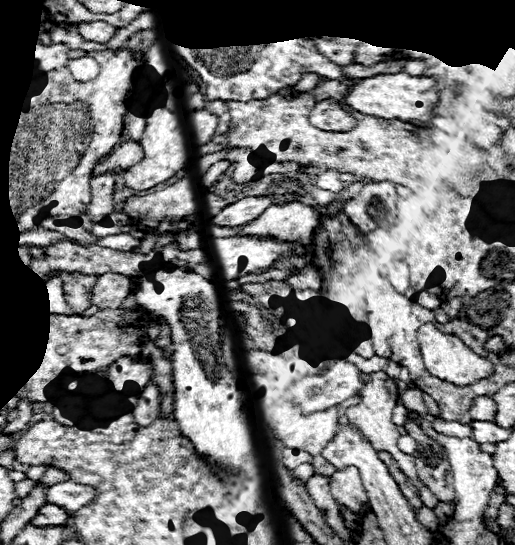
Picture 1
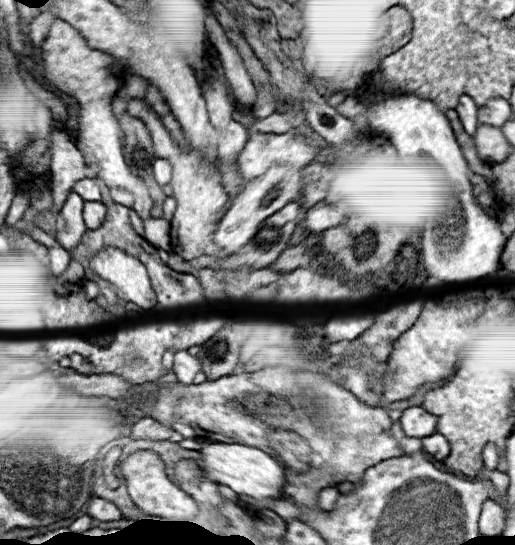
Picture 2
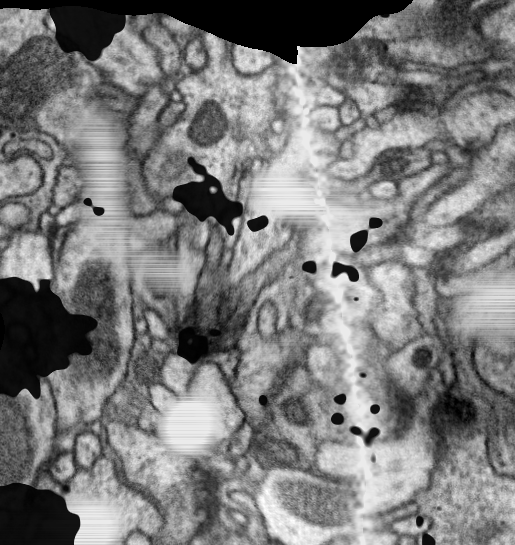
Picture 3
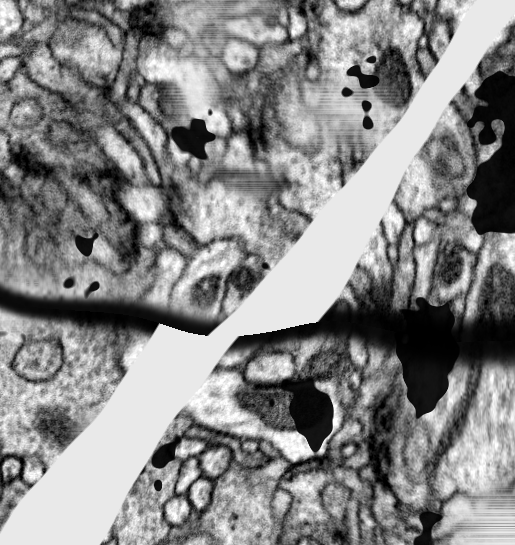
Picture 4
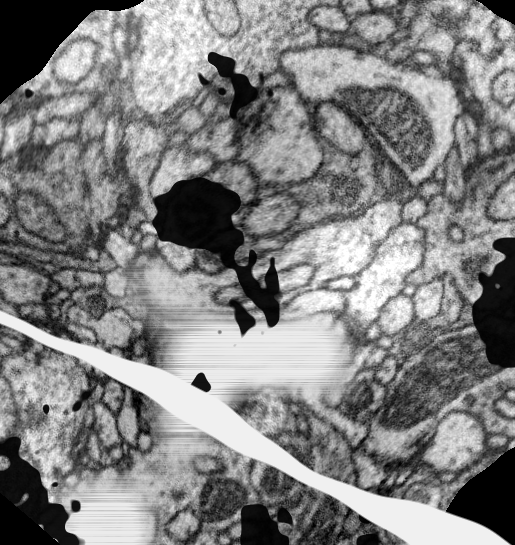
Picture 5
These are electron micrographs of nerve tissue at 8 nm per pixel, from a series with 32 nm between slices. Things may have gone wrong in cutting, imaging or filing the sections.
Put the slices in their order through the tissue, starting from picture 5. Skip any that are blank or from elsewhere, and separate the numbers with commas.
5, 4, 3, 2, 1

